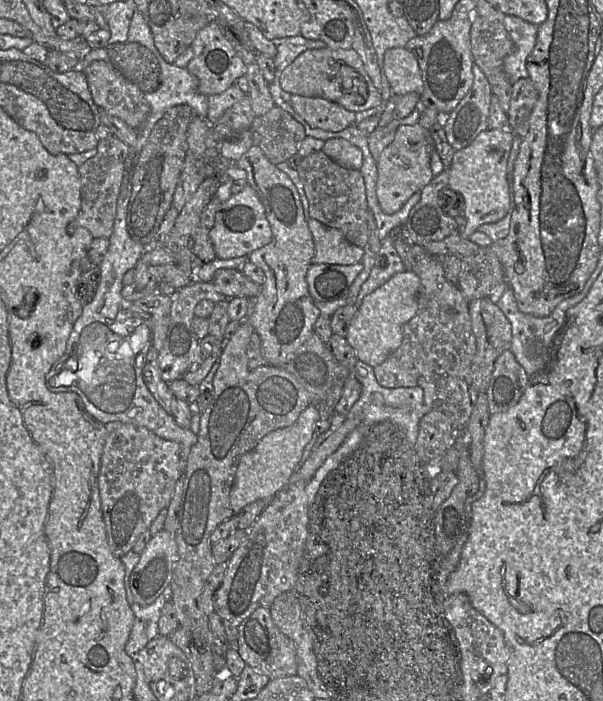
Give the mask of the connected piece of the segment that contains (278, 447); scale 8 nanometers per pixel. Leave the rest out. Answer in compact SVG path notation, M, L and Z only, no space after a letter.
M310 404L300 413L293 425L268 433L255 448L241 457L230 491L230 505L234 514L256 500L271 499L289 483L319 418L316 405Z

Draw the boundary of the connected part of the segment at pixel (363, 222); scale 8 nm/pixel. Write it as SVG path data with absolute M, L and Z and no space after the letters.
M322 150L302 158L297 166L297 172L308 200L310 218L340 230L350 243L363 249L367 248L369 239L368 205L361 172L341 167Z

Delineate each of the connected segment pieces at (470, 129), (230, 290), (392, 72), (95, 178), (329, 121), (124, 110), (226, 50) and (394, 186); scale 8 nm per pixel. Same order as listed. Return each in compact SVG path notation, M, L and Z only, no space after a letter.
M473 64L472 70L473 85L448 114L444 126L447 140L456 151L467 147L482 131L488 129L491 86L477 64Z
M223 268L216 271L212 283L216 291L223 294L227 299L233 297L255 299L261 290L261 285L251 281L238 269Z
M405 48L388 49L384 54L383 71L392 94L422 94L423 81L419 63L411 51Z
M110 134L99 140L97 154L78 167L81 180L81 207L75 222L67 227L72 234L78 226L87 229L93 238L109 238L113 233L117 200L125 171L125 161L129 155L129 146Z
M291 96L293 109L312 128L340 132L355 124L355 113L320 97Z
M97 60L84 70L93 102L107 114L124 121L130 128L138 130L150 115L151 108L143 93L135 84L127 80L106 60Z
M217 21L210 22L202 28L191 44L194 55L186 66L198 81L198 91L205 95L220 94L235 84L236 80L246 76L247 68L232 43L222 32Z
M425 108L417 124L402 125L397 129L392 143L375 160L378 172L376 194L385 214L391 215L399 211L415 192L420 192L433 178L429 142L431 143L430 130L437 122L438 115L437 110Z

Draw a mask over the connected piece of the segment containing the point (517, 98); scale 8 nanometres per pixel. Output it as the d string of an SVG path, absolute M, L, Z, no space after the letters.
M521 78L512 84L508 116L508 129L524 137L529 128L529 117L538 99L538 93L531 79Z

